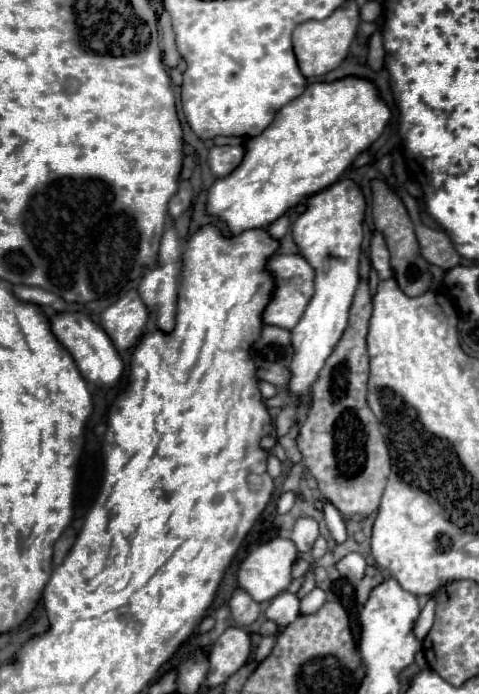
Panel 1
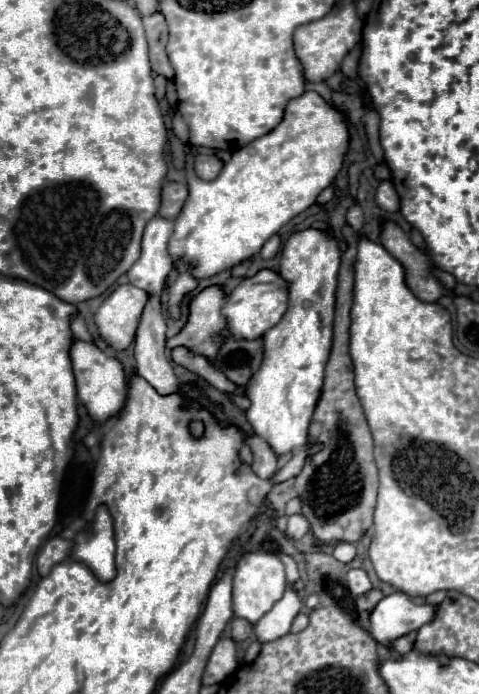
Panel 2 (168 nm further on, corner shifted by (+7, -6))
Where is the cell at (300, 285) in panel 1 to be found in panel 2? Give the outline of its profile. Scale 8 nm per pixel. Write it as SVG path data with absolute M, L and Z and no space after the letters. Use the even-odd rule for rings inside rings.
M260 269L254 277L244 277L240 285L234 287L230 293L228 303L224 305L222 313L226 315L228 337L238 339L256 339L262 337L270 327L274 327L288 307L288 281L284 281L276 271L272 269Z

